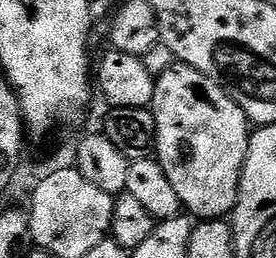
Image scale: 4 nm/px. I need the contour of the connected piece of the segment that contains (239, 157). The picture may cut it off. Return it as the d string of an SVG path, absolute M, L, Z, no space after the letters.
M177 61L155 78L152 110L156 117L156 158L164 173L168 173L168 181L172 181L172 189L176 189L183 208L191 216L199 215L197 218L202 221L225 220L238 203L238 186L252 134L250 120L216 81Z

